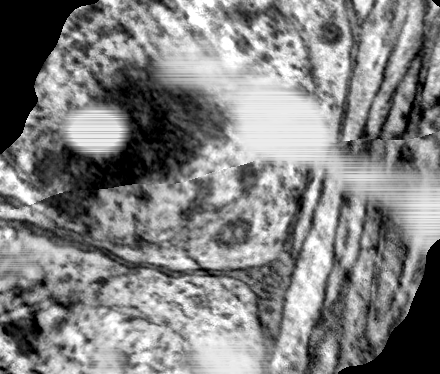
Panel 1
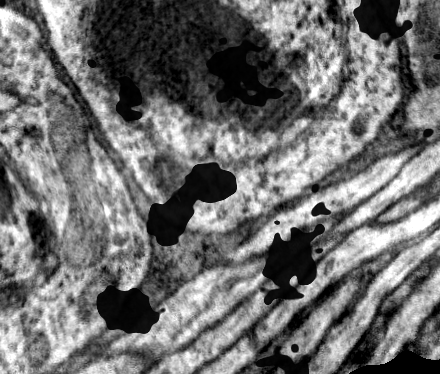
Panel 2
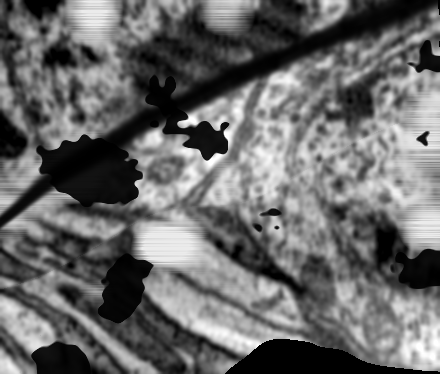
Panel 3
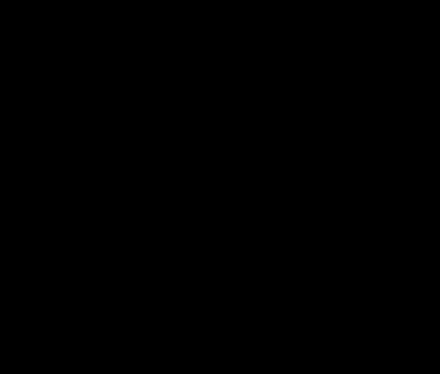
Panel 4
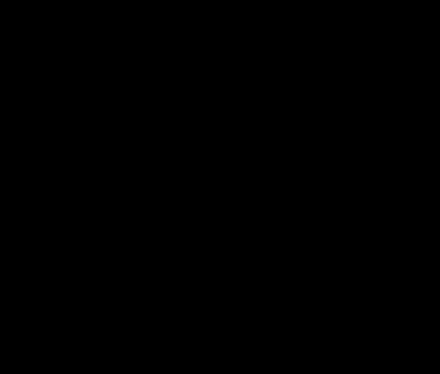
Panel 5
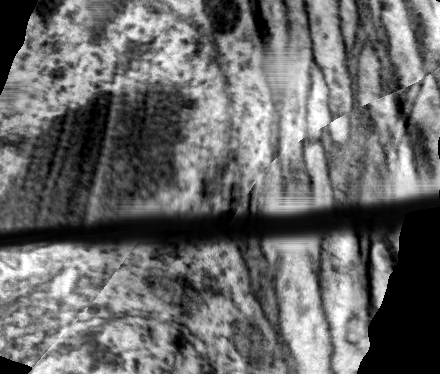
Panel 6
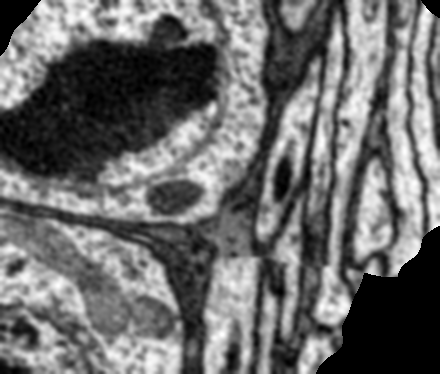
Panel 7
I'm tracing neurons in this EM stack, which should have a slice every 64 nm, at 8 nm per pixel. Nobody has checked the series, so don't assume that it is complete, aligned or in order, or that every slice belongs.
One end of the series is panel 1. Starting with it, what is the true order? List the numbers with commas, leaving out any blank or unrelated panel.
1, 3, 6, 2, 7

